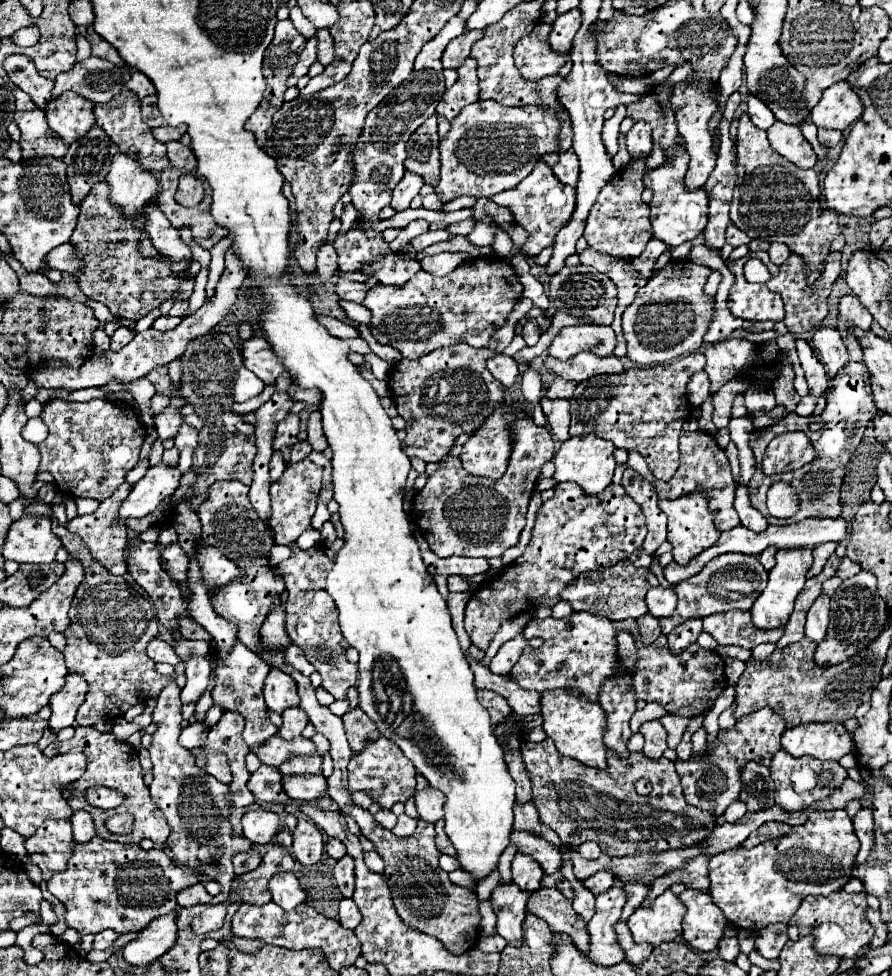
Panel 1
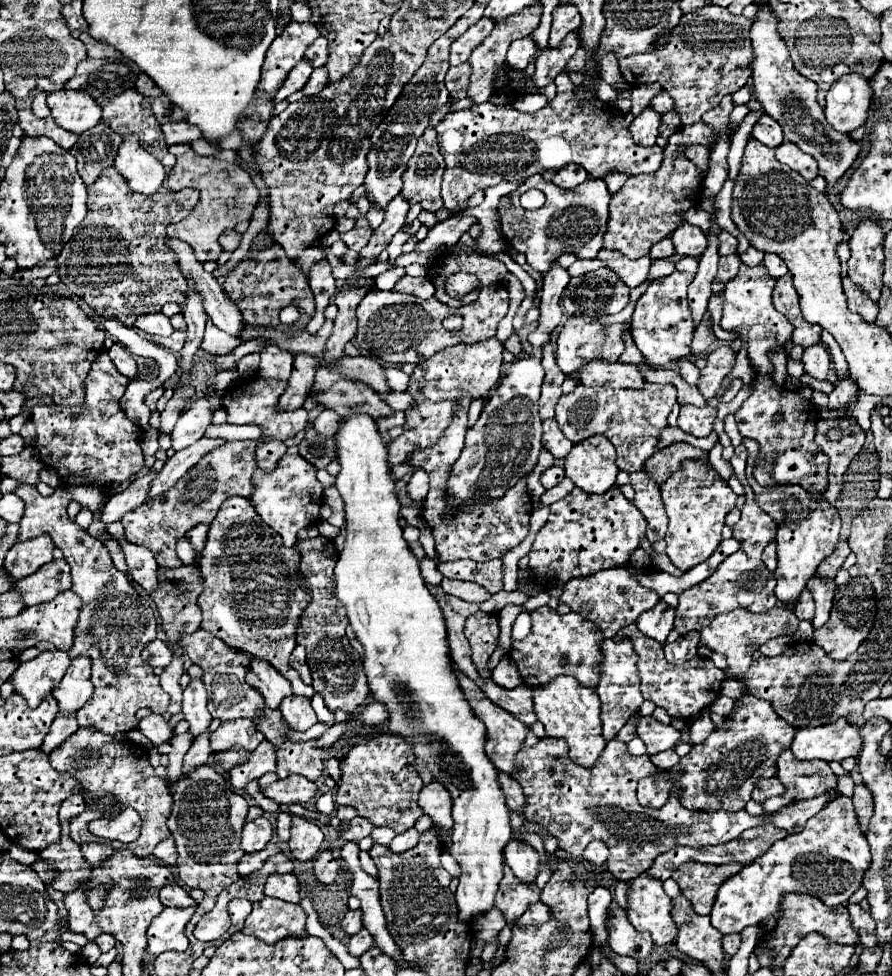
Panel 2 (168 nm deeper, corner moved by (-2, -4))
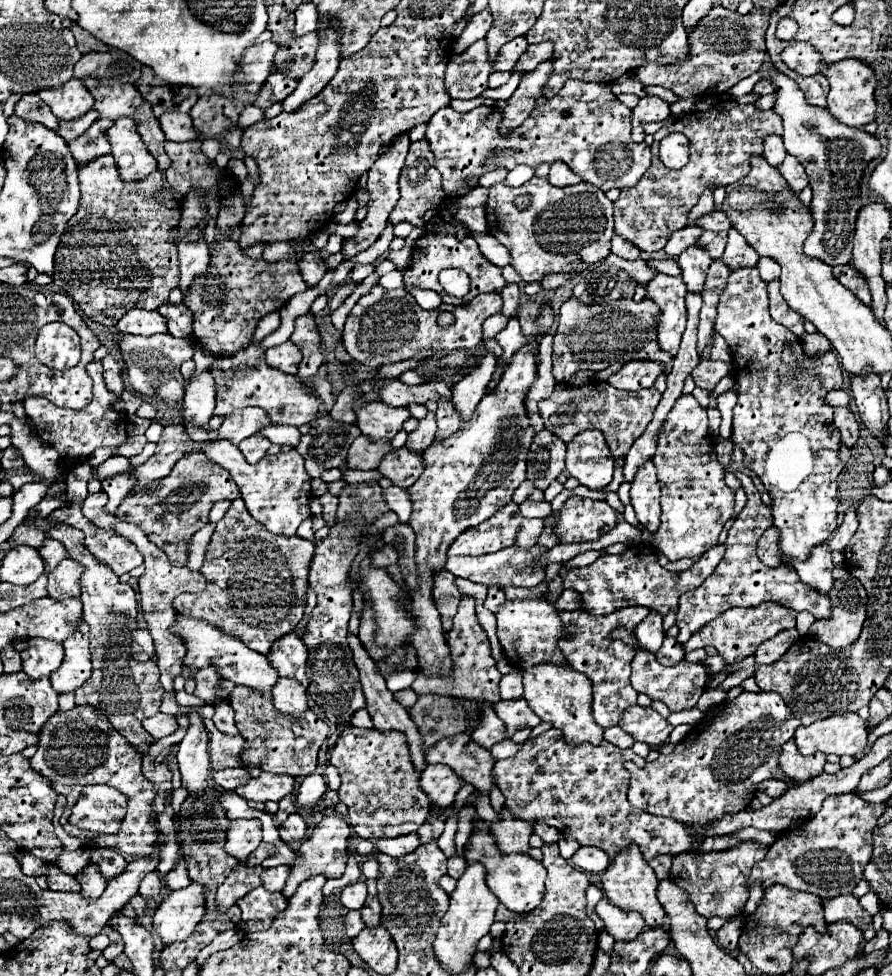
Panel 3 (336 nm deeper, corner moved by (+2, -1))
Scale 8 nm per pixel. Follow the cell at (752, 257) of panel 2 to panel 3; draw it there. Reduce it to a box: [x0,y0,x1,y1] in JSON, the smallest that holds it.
[722,228,760,270]

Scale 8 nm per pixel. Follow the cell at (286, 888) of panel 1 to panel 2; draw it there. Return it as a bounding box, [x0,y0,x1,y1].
[264,873,300,903]

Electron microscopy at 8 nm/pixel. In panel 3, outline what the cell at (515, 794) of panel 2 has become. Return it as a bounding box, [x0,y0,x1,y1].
[426,734,496,796]

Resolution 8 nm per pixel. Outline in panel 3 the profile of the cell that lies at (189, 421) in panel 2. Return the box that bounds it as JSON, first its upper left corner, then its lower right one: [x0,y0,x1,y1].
[184,370,216,428]

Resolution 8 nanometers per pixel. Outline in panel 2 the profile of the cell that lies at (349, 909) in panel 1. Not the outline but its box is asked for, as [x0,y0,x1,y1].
[342,911,362,935]

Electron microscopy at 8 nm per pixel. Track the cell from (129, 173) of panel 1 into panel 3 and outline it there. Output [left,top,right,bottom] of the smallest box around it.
[108,118,158,182]

